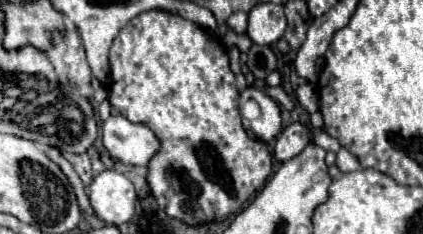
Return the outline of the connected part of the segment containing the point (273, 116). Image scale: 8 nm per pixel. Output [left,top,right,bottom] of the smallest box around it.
[239,87,281,141]

